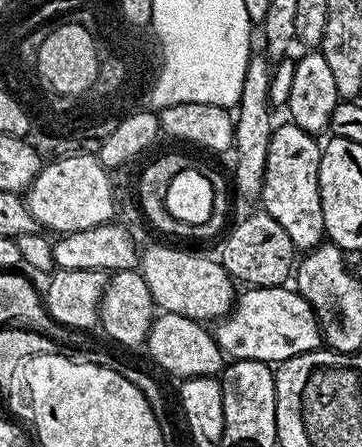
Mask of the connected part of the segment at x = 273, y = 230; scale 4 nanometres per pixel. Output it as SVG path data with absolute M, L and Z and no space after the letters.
M264 211L257 212L248 214L243 221L236 222L234 230L225 234L227 237L222 245L221 263L235 282L243 286L256 289L285 286L289 282L286 280L289 277L291 280L296 269L294 244L292 239L288 239L288 231L284 231L284 227L280 227L280 223L272 219L272 215Z

